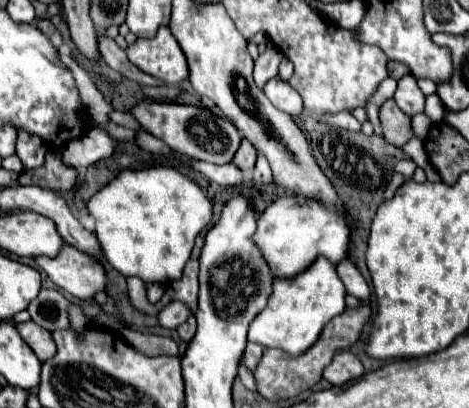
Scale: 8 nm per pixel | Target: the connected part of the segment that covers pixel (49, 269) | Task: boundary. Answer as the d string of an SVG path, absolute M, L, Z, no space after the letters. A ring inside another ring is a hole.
M72 245L62 247L56 257L36 257L36 263L60 289L76 299L86 301L94 299L98 291L108 291L110 281L104 265Z

